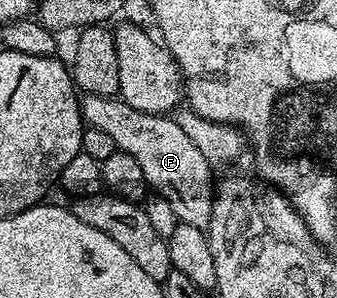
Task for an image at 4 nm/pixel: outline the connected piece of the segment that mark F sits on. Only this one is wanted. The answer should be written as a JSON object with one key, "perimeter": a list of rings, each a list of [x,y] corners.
{"perimeter":[[[86,94],[80,103],[83,121],[91,128],[105,130],[117,142],[118,151],[132,154],[132,158],[140,162],[147,185],[172,205],[181,223],[209,229],[216,195],[214,172],[196,143],[184,134],[174,118],[141,112],[128,106],[121,98],[109,96]]]}

